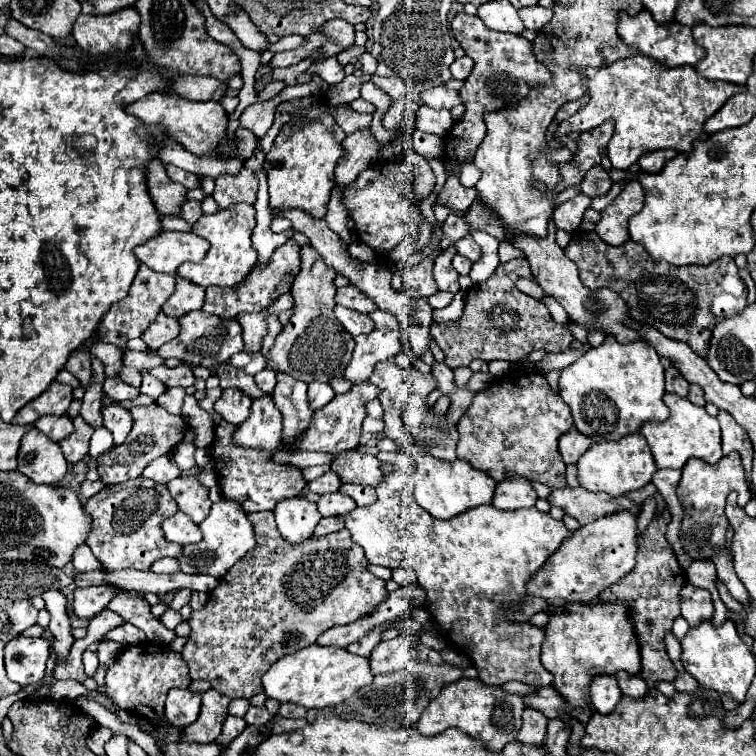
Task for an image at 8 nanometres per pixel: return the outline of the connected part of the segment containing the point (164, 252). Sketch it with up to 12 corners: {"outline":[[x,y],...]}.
{"outline":[[161,231],[135,247],[141,263],[175,273],[199,263],[209,243],[195,233]]}

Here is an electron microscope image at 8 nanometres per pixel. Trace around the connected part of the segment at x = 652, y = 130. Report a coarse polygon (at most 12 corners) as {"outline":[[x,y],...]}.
{"outline":[[643,55],[587,69],[569,133],[613,119],[607,155],[629,169],[691,151],[745,85]]}

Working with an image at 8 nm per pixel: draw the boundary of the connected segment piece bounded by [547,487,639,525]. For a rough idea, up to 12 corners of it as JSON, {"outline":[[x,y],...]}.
{"outline":[[583,487],[553,489],[561,507],[581,525],[601,515],[639,507],[627,497],[591,493]]}

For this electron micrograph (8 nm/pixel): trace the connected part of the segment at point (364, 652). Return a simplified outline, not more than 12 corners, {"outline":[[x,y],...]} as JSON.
{"outline":[[387,625],[373,629],[361,641],[347,647],[349,653],[369,657]]}

